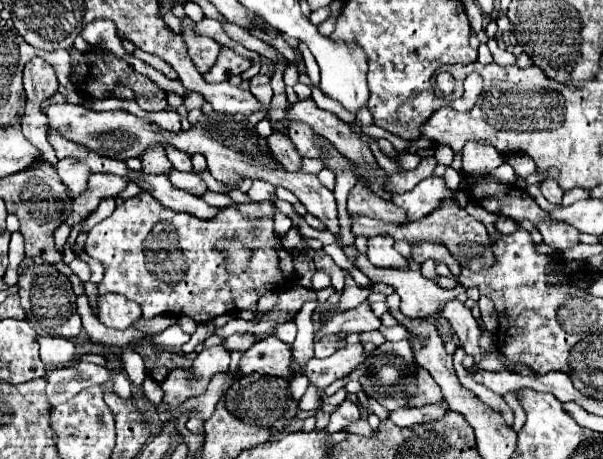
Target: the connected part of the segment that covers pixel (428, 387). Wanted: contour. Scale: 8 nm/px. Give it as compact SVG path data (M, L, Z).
M419 369L419 393L409 401L409 407L423 407L423 405L445 405L445 397L441 387L435 383L429 371Z

